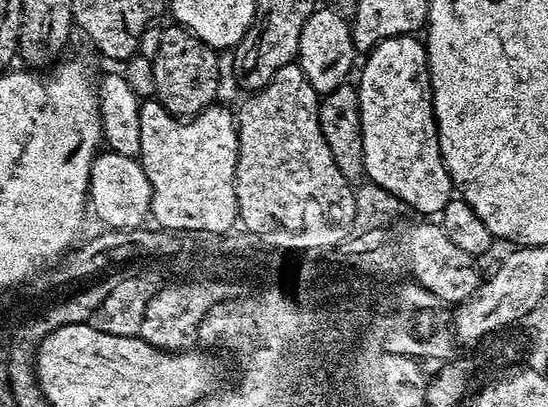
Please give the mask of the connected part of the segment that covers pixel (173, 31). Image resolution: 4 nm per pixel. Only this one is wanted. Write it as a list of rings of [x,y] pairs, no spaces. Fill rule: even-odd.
[[[178,24],[164,25],[161,29],[161,44],[157,48],[157,56],[150,59],[155,81],[154,97],[174,118],[194,118],[205,108],[216,105],[219,94],[219,58],[216,47],[205,44],[191,30]]]

